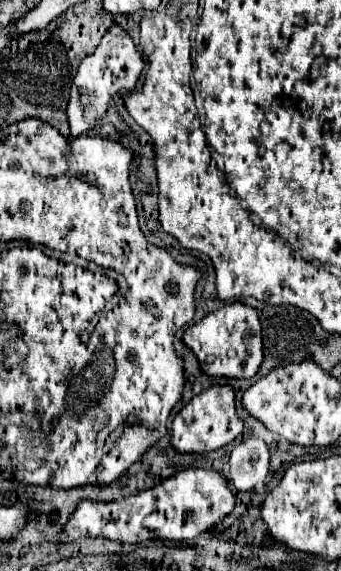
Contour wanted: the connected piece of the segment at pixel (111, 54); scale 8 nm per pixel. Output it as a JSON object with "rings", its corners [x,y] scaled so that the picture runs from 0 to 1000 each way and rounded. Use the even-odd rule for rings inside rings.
{"rings":[[[331,44],[308,58],[308,65],[296,68],[296,75],[279,86],[279,93],[267,100],[255,100],[255,103],[238,107],[232,124],[226,124],[220,138],[214,138],[202,187],[196,187],[208,236],[214,240],[232,240],[232,236],[249,236],[261,226],[273,226],[279,212],[296,212],[296,205],[326,187],[326,173],[337,166],[349,166],[349,163],[361,166],[361,163],[378,163],[378,159],[396,156],[396,149],[402,149],[402,142],[413,135],[419,117],[425,117],[425,107],[402,93],[402,86],[396,86],[390,68],[378,65],[378,58],[367,58],[349,44]],[[261,187],[273,191],[273,201],[279,201],[273,212],[261,212],[249,205],[249,198],[255,198]]]}

